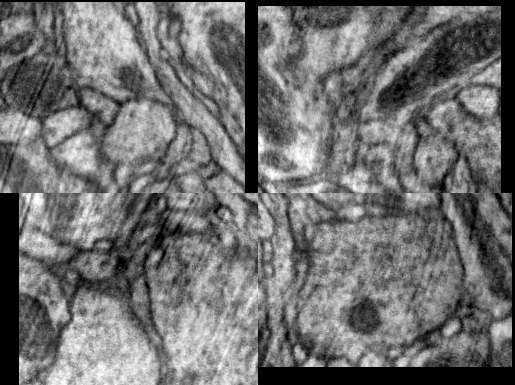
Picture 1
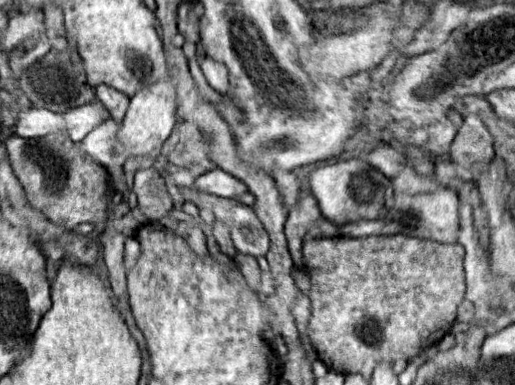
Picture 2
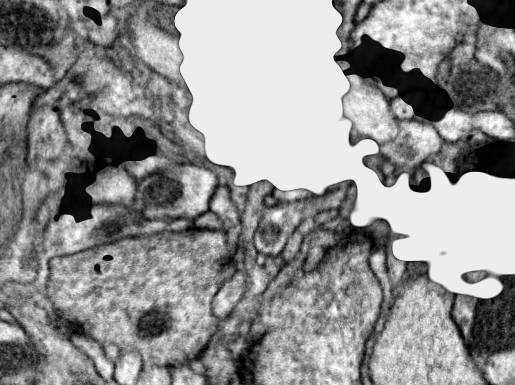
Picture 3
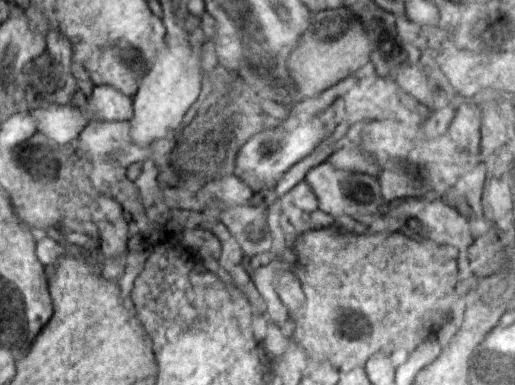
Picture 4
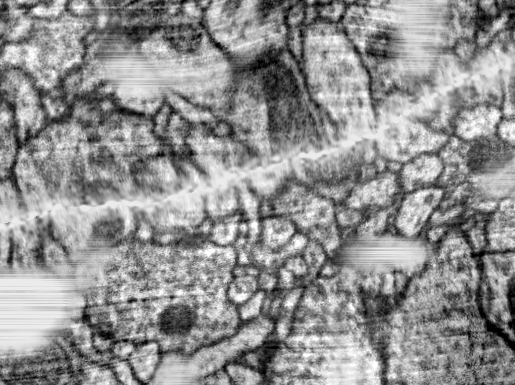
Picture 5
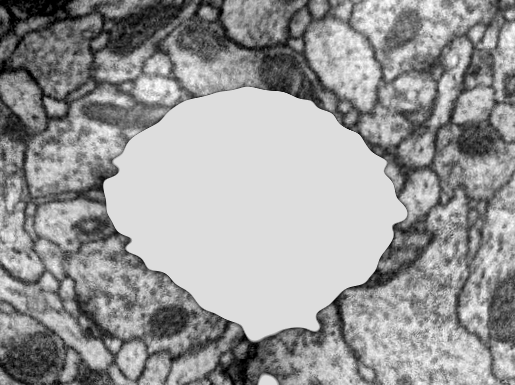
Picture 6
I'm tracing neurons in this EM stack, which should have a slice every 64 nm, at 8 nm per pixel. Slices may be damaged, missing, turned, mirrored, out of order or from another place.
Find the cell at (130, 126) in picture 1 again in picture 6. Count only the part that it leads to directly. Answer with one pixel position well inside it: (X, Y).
(343, 58)

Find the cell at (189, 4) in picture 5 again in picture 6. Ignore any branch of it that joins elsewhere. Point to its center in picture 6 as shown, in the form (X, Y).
(206, 14)

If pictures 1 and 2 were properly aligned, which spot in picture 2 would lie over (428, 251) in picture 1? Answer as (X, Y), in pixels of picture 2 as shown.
(433, 270)

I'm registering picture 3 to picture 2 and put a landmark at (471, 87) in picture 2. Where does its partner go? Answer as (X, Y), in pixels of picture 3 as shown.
(53, 79)

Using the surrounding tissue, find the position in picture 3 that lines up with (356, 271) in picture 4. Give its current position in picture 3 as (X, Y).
(166, 273)

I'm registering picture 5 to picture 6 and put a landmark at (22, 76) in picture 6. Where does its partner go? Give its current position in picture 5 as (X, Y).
(22, 65)

